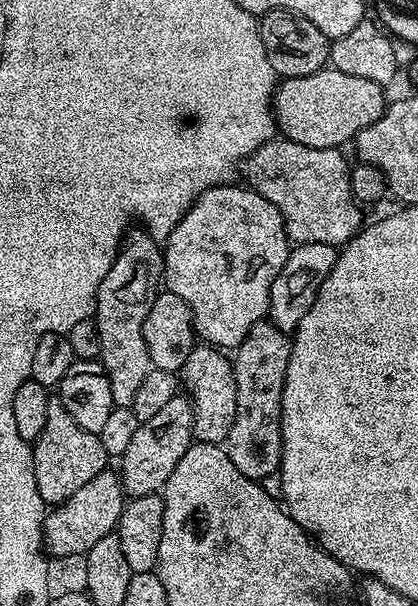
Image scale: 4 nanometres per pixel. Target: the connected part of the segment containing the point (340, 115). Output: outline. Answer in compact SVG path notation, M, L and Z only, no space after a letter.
M330 66L317 70L317 74L280 79L273 97L278 131L286 139L314 148L342 149L343 144L350 145L361 130L381 118L384 107L384 85L341 74L341 70Z

